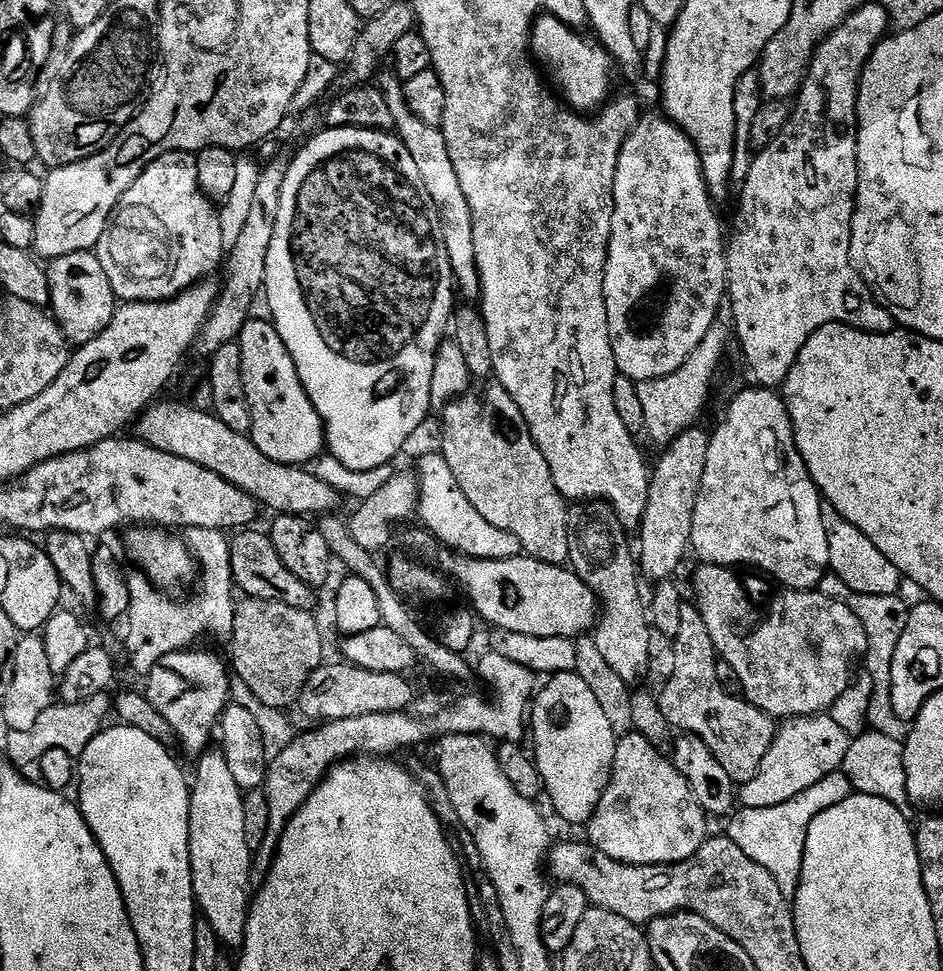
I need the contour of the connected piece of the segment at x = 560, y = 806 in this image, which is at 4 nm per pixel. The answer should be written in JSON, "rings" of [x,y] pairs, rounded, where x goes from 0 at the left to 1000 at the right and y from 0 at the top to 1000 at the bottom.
{"rings":[[[594,692],[569,712],[562,728],[562,762],[568,765],[566,782],[573,794],[576,815],[585,823],[590,836],[602,849],[622,850],[632,837],[634,826],[649,800],[654,758],[626,706],[617,702],[612,692]]]}

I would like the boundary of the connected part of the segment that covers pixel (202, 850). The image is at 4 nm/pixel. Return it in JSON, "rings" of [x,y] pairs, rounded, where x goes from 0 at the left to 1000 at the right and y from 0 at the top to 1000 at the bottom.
{"rings":[[[221,772],[211,780],[212,788],[208,791],[208,803],[206,799],[206,806],[203,808],[201,815],[204,821],[201,822],[201,888],[204,889],[204,922],[208,924],[208,933],[211,942],[218,949],[223,950],[223,954],[227,954],[227,962],[233,968],[234,973],[239,977],[247,976],[253,978],[259,974],[259,963],[261,962],[261,953],[263,952],[263,936],[265,934],[265,920],[267,915],[267,885],[269,878],[265,871],[261,869],[261,834],[259,833],[260,817],[252,809],[252,805],[248,805],[248,797],[244,794],[244,789],[240,789],[240,781],[236,773]]]}

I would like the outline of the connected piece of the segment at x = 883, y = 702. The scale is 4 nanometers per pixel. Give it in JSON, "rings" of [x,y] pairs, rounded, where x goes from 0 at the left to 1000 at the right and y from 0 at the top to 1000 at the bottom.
{"rings":[[[876,591],[872,594],[867,602],[867,609],[876,616],[881,618],[893,618],[898,622],[899,627],[910,636],[910,641],[914,641],[914,649],[920,658],[918,664],[918,673],[920,671],[920,684],[918,690],[923,694],[923,698],[927,702],[927,715],[923,715],[923,731],[920,732],[920,750],[931,756],[940,756],[940,760],[948,760],[952,763],[963,761],[964,747],[957,739],[952,739],[952,735],[948,735],[948,719],[946,718],[946,682],[948,680],[948,669],[952,669],[952,657],[957,657],[957,649],[961,649],[961,641],[965,629],[964,619],[958,618],[958,613],[949,614],[932,614],[931,612],[910,612],[906,608],[901,608],[901,604],[897,604],[897,599],[893,599],[893,595],[889,595],[885,591]]]}

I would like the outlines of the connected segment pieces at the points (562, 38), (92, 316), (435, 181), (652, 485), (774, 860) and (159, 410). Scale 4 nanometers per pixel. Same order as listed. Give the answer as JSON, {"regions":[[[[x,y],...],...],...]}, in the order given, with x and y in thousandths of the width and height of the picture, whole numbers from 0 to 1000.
{"regions":[[[[574,14],[568,18],[564,27],[562,53],[569,67],[580,77],[581,74],[585,77],[584,85],[592,92],[593,98],[608,112],[624,113],[619,111],[628,111],[631,107],[642,106],[641,98],[645,95],[645,77],[651,74],[651,66],[635,44],[627,45],[626,42],[618,41],[611,33],[614,32],[608,26],[598,25],[592,18]]],[[[101,258],[60,264],[50,273],[49,279],[53,290],[53,321],[73,355],[84,356],[108,344],[119,331],[125,310]]],[[[415,73],[406,74],[402,75],[401,90],[414,109],[414,117],[418,117],[419,139],[423,140],[431,154],[435,154],[435,163],[439,163],[439,168],[443,171],[449,201],[456,207],[457,213],[458,210],[462,213],[460,222],[464,228],[464,239],[469,244],[469,260],[473,265],[474,275],[475,272],[479,275],[479,284],[484,287],[489,303],[496,308],[493,310],[501,311],[501,308],[509,305],[509,279],[503,266],[503,229],[498,220],[498,208],[494,208],[494,200],[490,200],[490,191],[486,188],[486,179],[481,179],[481,167],[477,167],[473,142],[467,132],[452,130],[452,126],[448,126],[448,122],[437,115],[428,100],[428,89],[424,79]]],[[[742,439],[730,441],[703,462],[700,475],[694,478],[687,496],[687,520],[677,545],[677,585],[691,599],[712,597],[718,591],[725,572],[731,572],[736,521],[744,501],[744,488],[749,484],[749,463],[753,449]]],[[[894,793],[881,795],[876,797],[876,801],[872,801],[872,805],[863,805],[859,814],[850,814],[850,818],[838,822],[838,826],[829,826],[829,830],[786,831],[771,846],[773,849],[770,859],[776,864],[778,871],[783,871],[787,880],[791,880],[791,884],[804,888],[808,896],[817,896],[817,904],[825,908],[825,917],[829,917],[831,923],[840,925],[843,924],[848,911],[850,888],[855,875],[855,859],[859,847],[863,847],[863,842],[867,842],[872,834],[880,830],[889,830],[889,826],[905,819],[905,816],[906,813],[899,803],[899,798]]],[[[178,412],[175,416],[162,415],[153,421],[147,429],[147,452],[163,463],[197,472],[197,476],[210,476],[218,484],[240,492],[252,505],[257,505],[268,516],[274,515],[298,531],[324,531],[335,533],[338,527],[352,527],[359,521],[363,511],[354,501],[350,501],[338,488],[326,486],[328,483],[313,478],[291,476],[269,459],[266,448],[258,449],[252,443],[244,443],[224,423],[205,418],[203,415],[190,416]]]]}

